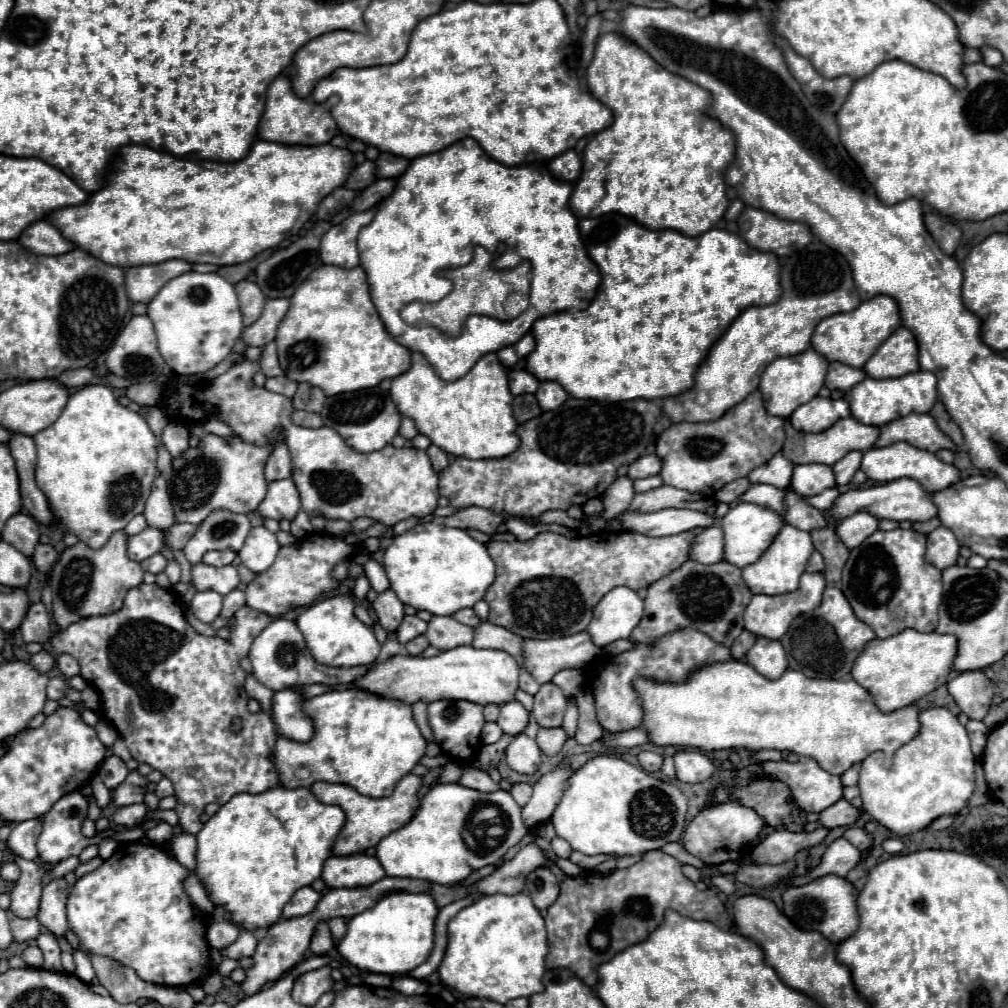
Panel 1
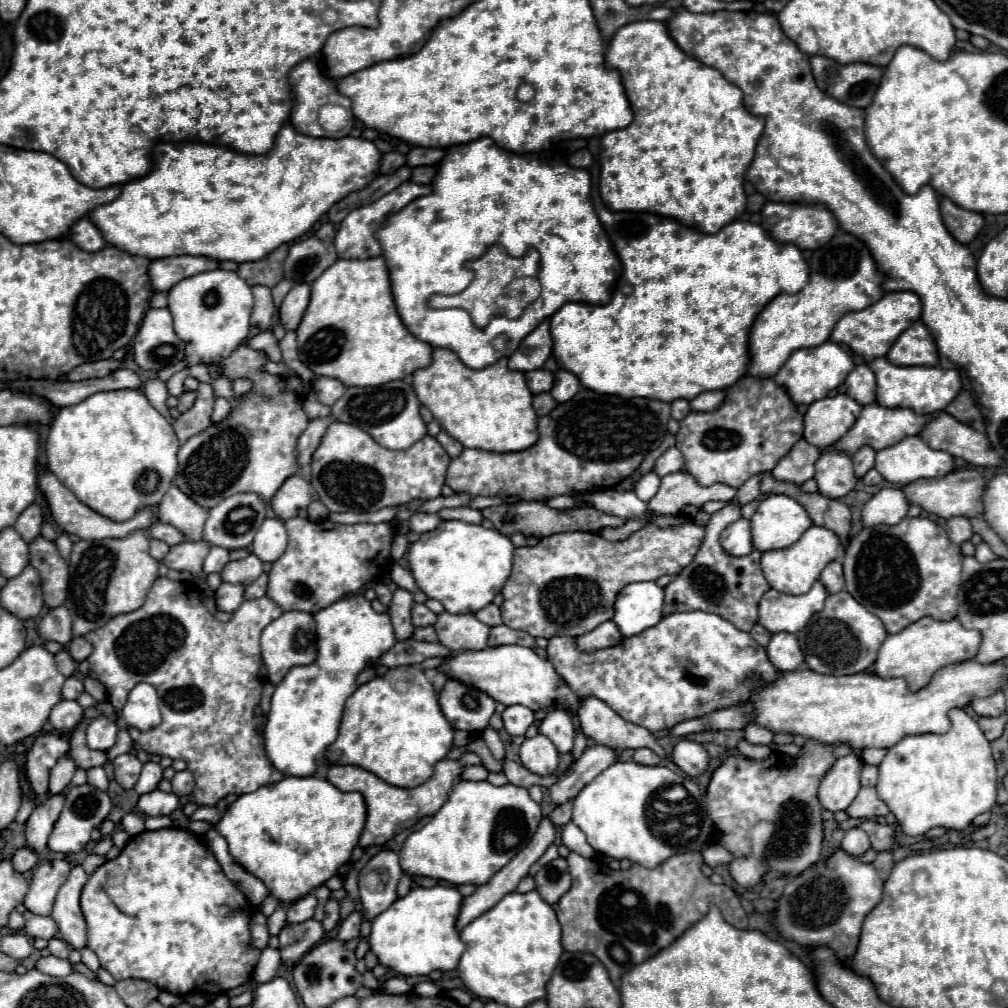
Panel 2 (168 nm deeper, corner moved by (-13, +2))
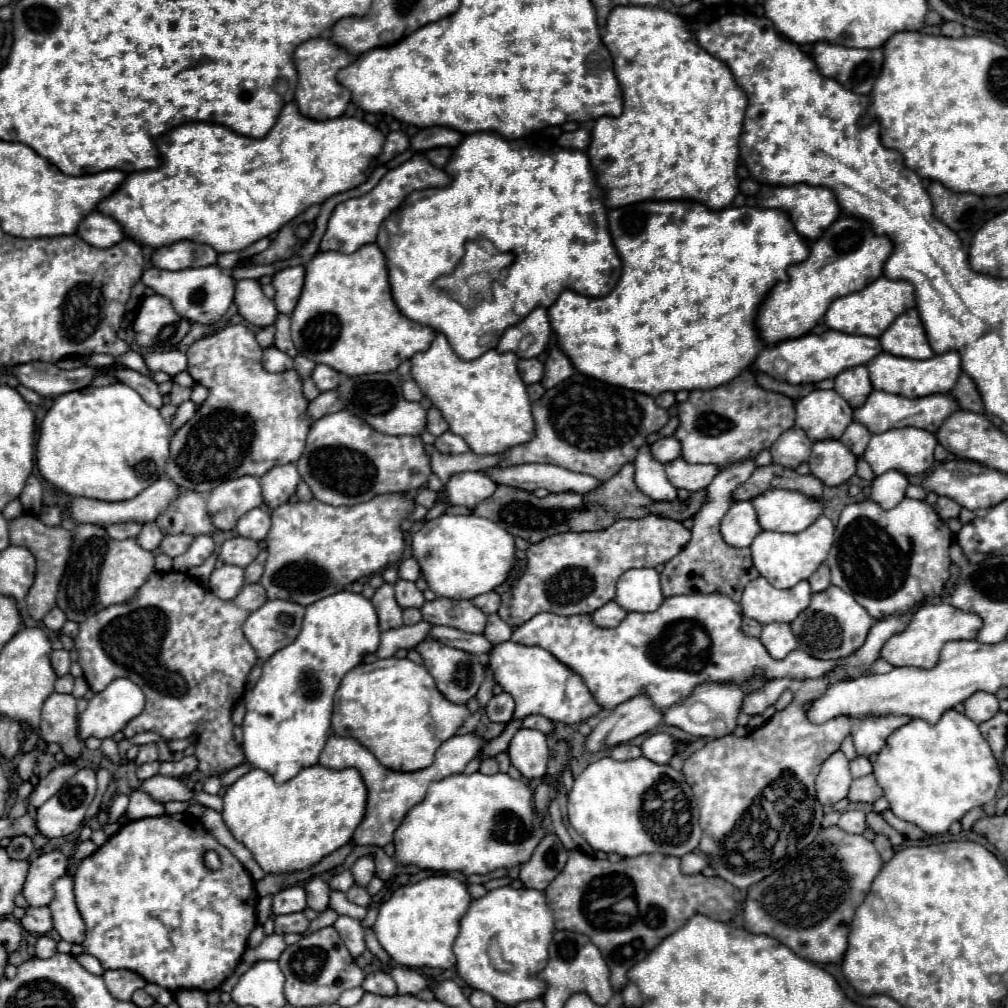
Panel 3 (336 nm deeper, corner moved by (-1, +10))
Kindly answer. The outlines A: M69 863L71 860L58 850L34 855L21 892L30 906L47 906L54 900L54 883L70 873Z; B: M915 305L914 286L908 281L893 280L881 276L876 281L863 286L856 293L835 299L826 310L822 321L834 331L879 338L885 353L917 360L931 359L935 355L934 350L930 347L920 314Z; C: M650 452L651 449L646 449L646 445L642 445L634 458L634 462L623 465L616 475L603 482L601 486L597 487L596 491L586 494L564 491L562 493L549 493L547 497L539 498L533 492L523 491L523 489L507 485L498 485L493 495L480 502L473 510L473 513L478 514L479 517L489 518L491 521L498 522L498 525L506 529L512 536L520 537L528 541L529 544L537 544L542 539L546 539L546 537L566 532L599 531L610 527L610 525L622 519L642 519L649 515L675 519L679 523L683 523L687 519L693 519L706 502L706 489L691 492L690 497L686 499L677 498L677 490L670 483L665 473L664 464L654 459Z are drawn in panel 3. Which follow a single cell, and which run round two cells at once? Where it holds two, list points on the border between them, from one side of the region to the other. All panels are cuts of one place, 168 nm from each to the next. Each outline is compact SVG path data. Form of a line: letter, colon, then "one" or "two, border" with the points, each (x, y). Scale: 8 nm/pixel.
A: one
B: two, border (914, 308), (904, 310), (879, 337)
C: two, border (633, 463), (635, 484), (643, 492), (655, 500), (672, 500), (676, 498)

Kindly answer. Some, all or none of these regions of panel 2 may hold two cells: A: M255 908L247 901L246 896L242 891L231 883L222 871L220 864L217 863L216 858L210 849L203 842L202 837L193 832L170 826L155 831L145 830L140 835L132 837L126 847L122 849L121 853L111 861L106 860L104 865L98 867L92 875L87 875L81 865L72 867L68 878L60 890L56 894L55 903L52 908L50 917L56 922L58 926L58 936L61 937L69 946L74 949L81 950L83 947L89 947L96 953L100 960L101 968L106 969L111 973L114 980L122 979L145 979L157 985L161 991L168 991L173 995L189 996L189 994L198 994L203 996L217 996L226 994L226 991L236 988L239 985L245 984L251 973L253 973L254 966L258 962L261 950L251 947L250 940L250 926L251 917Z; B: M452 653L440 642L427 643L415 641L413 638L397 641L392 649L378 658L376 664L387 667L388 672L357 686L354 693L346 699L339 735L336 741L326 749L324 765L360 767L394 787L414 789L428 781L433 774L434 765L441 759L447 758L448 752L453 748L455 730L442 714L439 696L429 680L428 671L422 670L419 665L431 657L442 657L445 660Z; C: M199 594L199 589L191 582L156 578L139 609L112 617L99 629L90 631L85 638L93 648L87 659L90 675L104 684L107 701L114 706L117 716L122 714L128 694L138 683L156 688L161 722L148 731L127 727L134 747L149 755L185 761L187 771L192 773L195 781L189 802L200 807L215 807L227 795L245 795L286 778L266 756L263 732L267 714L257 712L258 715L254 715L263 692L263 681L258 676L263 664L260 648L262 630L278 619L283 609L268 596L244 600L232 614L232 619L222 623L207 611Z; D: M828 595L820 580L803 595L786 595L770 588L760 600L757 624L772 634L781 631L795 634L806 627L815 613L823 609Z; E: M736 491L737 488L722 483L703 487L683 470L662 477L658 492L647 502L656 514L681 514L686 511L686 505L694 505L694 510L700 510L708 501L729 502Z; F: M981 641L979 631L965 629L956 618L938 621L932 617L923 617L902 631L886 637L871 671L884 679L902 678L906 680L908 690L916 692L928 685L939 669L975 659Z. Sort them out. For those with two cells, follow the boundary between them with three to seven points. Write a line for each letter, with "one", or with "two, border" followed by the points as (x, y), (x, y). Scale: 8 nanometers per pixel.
A: two, border (89, 876), (79, 896), (79, 907), (85, 922), (86, 945)
B: two, border (418, 667), (416, 665), (403, 665), (388, 669)
C: one
D: one
E: one
F: one

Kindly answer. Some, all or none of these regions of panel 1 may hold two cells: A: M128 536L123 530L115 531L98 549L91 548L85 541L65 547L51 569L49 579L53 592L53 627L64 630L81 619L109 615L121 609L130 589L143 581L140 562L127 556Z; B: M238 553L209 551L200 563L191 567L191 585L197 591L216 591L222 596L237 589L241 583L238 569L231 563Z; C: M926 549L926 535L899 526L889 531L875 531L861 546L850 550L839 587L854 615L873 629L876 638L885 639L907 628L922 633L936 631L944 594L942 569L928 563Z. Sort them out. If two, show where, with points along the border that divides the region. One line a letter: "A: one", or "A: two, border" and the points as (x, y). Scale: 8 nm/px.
A: one
B: two, border (201, 562), (213, 566), (230, 564)
C: one

